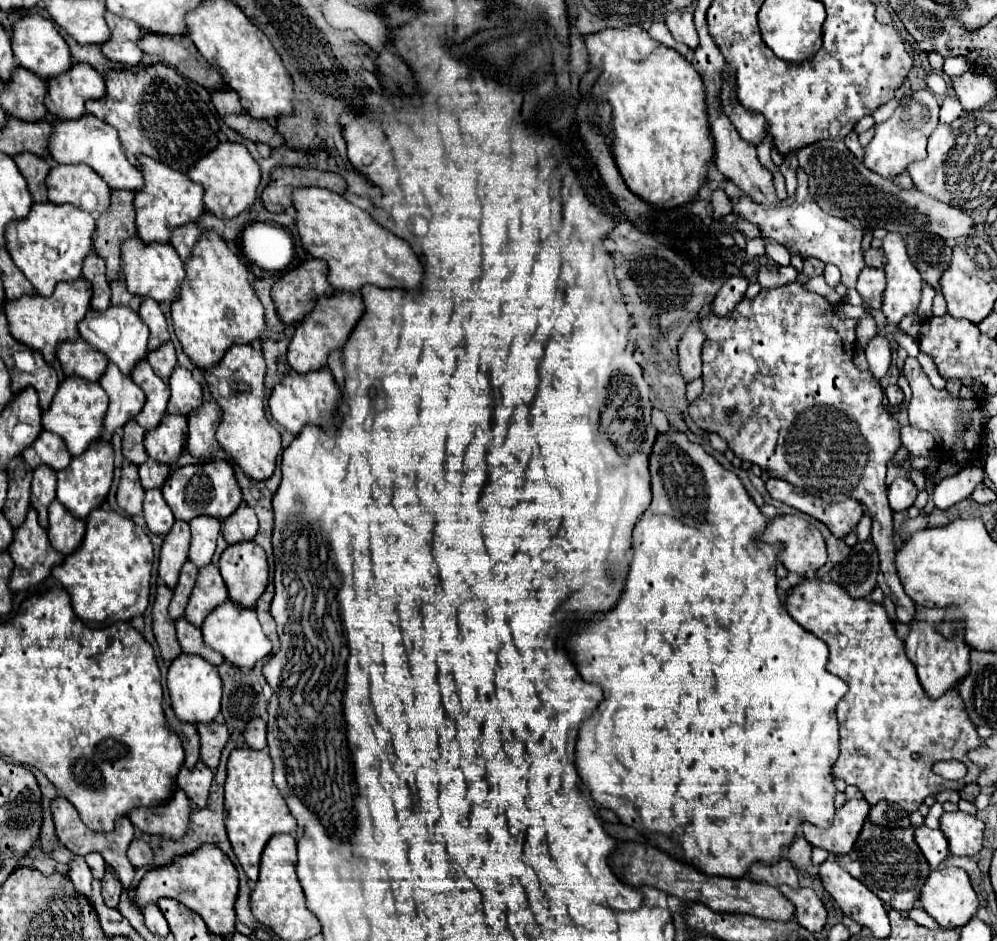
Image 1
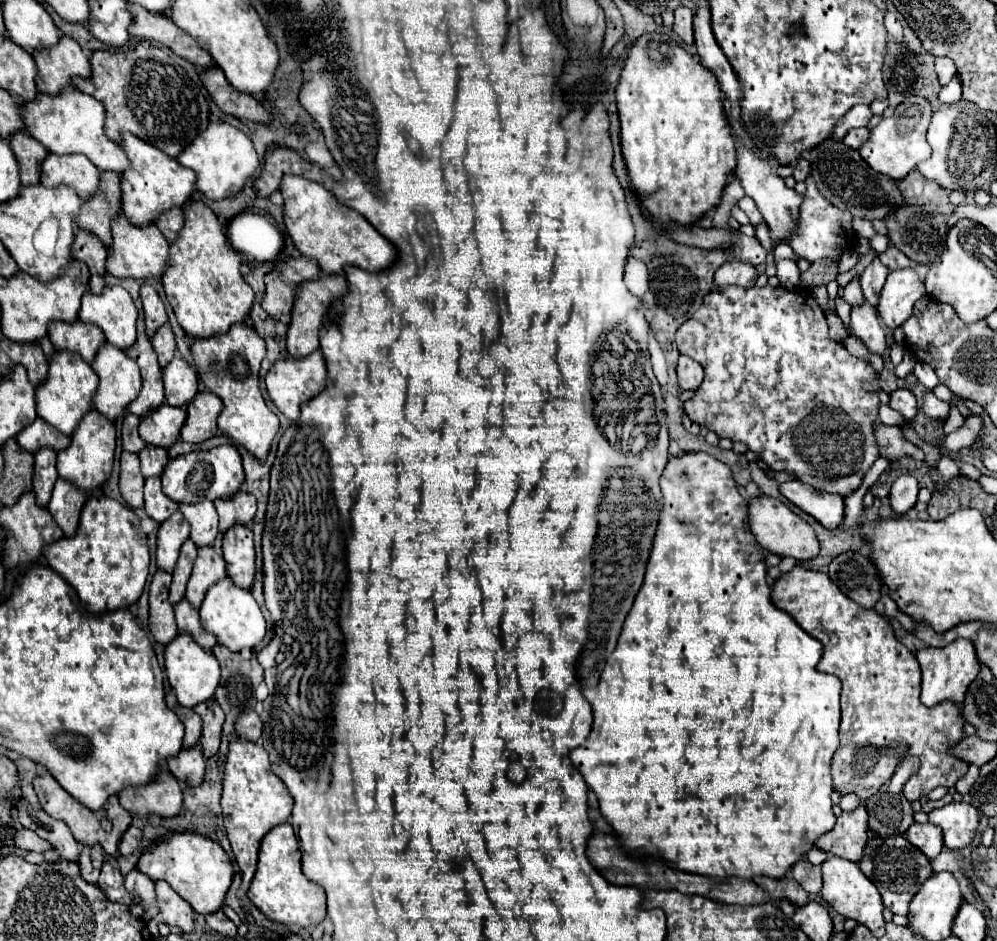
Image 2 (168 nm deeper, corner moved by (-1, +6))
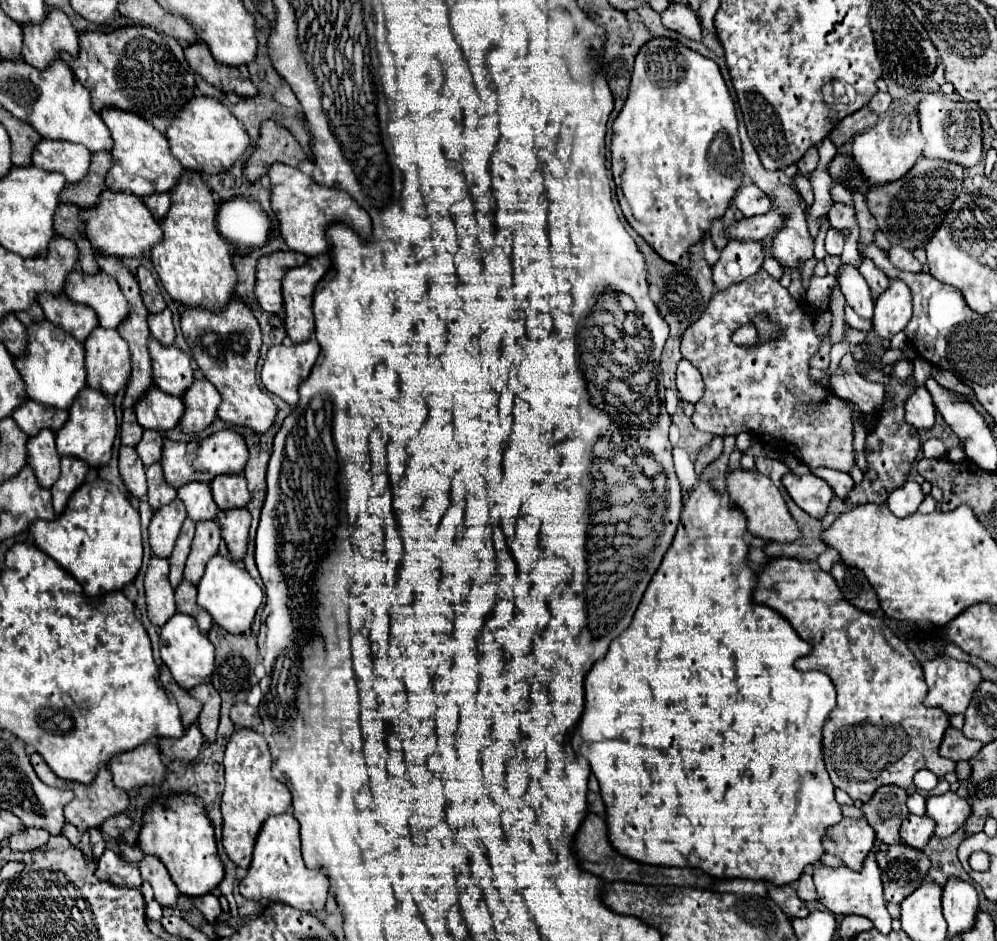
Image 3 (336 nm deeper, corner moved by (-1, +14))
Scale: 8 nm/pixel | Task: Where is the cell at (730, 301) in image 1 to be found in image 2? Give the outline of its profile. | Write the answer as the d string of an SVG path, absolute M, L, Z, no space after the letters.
M725 263L721 269L715 273L715 285L717 287L729 287L729 285L739 285L739 287L753 287L757 279L757 271L751 263Z

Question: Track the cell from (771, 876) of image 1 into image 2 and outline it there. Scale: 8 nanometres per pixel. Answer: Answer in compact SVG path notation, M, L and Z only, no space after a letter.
M785 875L781 879L771 879L771 877L753 877L753 881L761 887L765 887L773 901L781 901L781 899L789 899L795 905L805 905L809 901L807 893L801 889L801 885L797 885L797 881L793 881L793 877Z

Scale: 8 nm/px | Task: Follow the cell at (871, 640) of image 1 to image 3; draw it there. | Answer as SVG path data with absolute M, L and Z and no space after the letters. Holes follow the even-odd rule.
M785 557L771 559L757 575L753 601L777 611L791 623L791 627L803 641L813 643L811 653L795 661L795 669L823 671L831 677L837 689L837 707L831 711L829 719L823 725L823 759L835 787L845 791L851 799L869 801L869 797L873 797L873 793L881 785L897 785L903 789L909 787L913 783L913 775L919 769L931 769L937 777L955 771L955 763L939 755L939 745L945 729L949 727L949 717L945 711L925 707L923 704L928 687L921 663L907 649L907 645L885 627L883 619L873 617L869 613L861 613L849 605L843 599L831 573L825 573L815 561L799 563L797 559ZM851 623L859 623L863 627L857 637L853 637Z

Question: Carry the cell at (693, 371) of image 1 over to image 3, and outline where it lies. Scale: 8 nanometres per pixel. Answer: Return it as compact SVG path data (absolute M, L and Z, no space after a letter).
M681 359L677 365L677 389L681 399L693 405L703 397L705 387L703 387L701 373L687 359Z

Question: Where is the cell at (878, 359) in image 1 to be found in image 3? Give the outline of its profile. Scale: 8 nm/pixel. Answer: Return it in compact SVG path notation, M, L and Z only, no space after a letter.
M841 265L839 269L839 289L847 299L847 305L865 319L873 317L873 299L867 287L867 281L861 277L859 269L853 265Z

